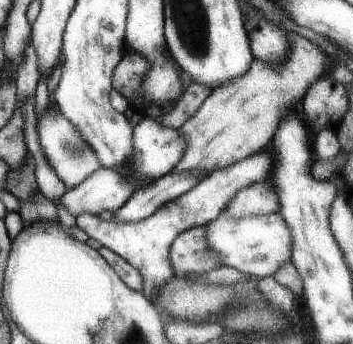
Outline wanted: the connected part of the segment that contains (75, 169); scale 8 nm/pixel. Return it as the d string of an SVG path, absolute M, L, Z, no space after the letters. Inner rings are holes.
M47 106L43 113L36 117L36 132L38 135L39 149L67 190L78 186L81 181L89 177L94 171L103 167L90 145L81 137L78 129L61 113Z

